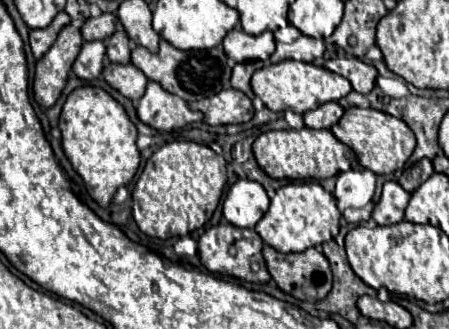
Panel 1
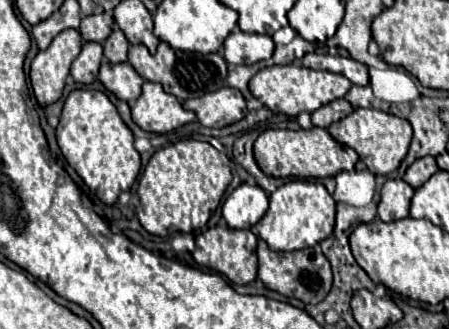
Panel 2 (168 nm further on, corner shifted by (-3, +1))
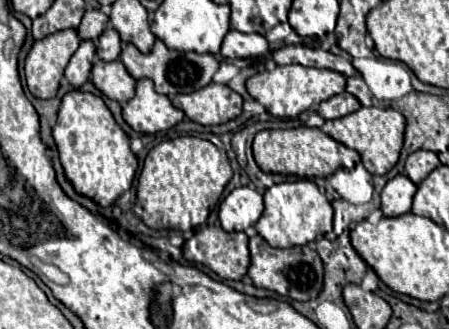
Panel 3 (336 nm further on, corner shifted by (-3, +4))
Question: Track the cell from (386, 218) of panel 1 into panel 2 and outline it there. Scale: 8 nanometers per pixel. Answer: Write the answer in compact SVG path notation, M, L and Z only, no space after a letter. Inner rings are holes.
M391 178L381 188L381 202L379 202L379 218L383 222L393 222L409 216L409 204L413 198L413 188L401 180Z

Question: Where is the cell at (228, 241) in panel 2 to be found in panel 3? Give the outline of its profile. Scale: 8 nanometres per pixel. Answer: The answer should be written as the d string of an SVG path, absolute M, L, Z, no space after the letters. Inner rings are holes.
M205 225L199 227L189 241L183 245L183 255L191 263L199 263L215 271L221 279L243 279L249 271L251 265L251 255L249 255L249 237L245 233L227 233L221 227L215 225Z

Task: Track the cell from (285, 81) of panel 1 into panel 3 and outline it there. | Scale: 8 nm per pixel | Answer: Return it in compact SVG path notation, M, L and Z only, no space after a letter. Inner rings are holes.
M277 65L273 69L263 69L247 79L247 91L275 117L297 117L303 111L315 109L321 101L331 99L345 91L347 77L331 69L315 69L303 65Z

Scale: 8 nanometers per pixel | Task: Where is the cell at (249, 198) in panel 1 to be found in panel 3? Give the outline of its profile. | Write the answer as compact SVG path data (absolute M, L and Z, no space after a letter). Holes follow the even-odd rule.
M253 187L233 189L219 205L219 221L225 231L245 231L263 213L263 197Z

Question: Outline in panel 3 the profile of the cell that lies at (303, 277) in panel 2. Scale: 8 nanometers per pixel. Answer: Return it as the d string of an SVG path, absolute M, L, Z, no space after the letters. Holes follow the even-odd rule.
M255 235L249 239L249 251L251 251L251 267L249 277L253 279L255 287L263 287L269 291L275 291L279 295L289 295L297 301L309 301L317 299L317 295L323 289L323 261L315 249L309 245L301 247L289 247L289 249L275 249L265 243L261 235Z

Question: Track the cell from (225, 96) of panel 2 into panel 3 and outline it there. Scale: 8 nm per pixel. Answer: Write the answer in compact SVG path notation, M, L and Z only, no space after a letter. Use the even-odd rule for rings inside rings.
M211 83L189 95L175 95L173 105L201 125L221 125L241 115L243 99L227 85Z

